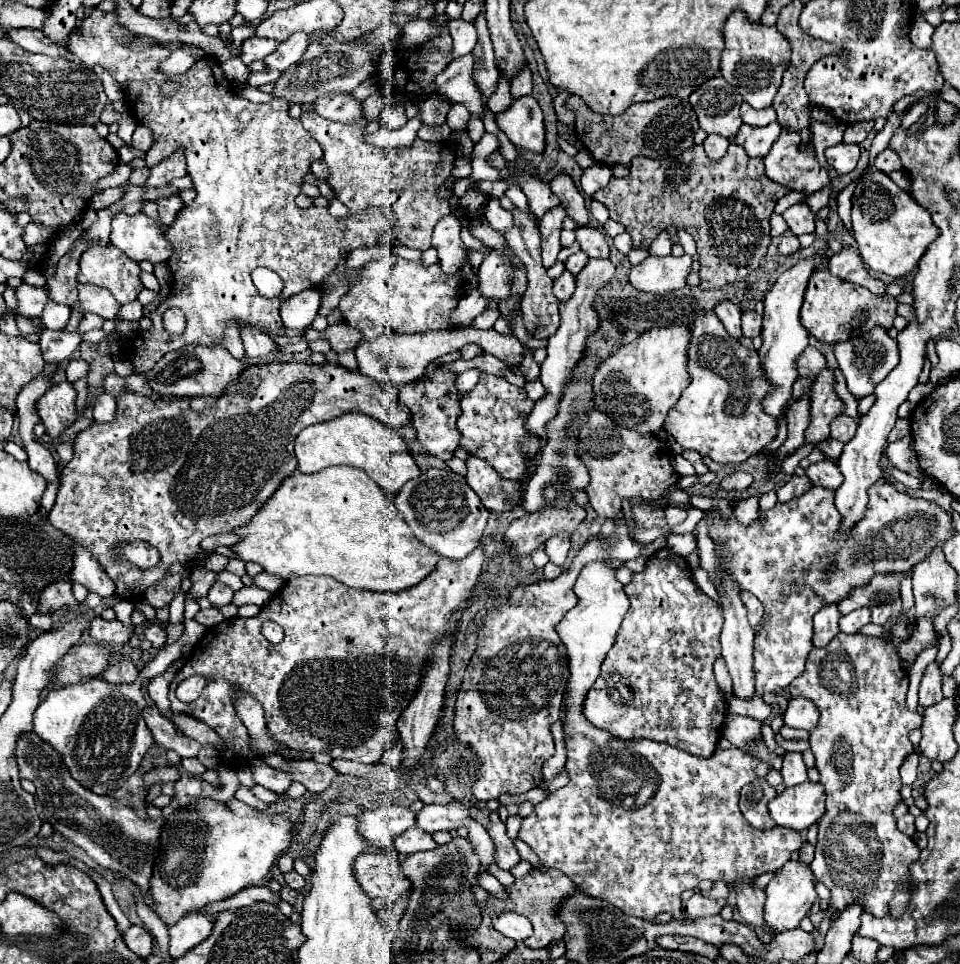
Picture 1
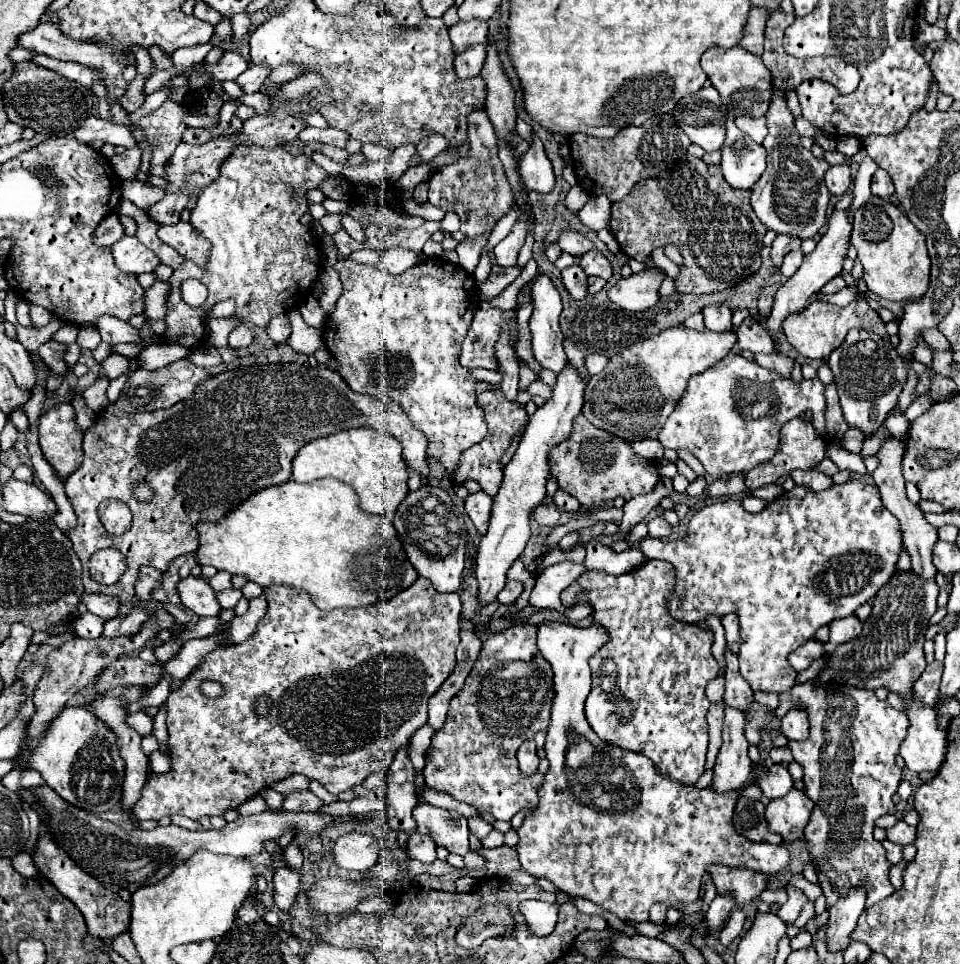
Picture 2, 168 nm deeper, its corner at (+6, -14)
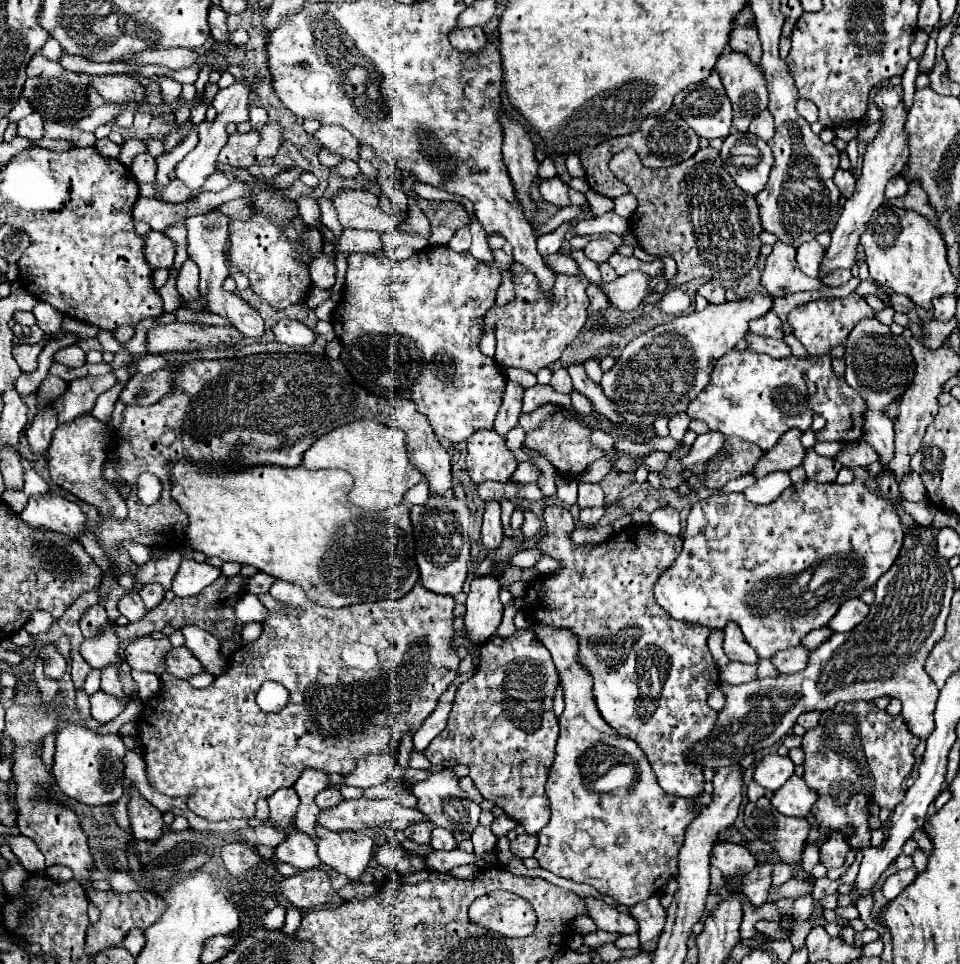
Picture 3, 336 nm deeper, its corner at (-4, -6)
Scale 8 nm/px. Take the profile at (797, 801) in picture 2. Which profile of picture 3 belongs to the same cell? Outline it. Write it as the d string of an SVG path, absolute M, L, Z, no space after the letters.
M792 776L786 780L782 788L778 788L772 796L772 806L784 814L784 816L796 816L796 818L806 818L810 816L810 808L816 802L818 794L810 790L800 776Z

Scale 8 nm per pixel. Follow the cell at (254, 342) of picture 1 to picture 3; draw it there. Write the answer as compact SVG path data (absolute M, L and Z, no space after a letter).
M212 210L208 214L188 218L186 228L188 228L188 256L200 268L200 294L206 298L206 308L218 316L226 316L232 322L232 326L236 326L246 338L260 338L264 334L264 320L258 314L258 310L244 302L240 296L226 292L222 288L222 282L228 276L228 268L222 256L222 248L228 240L228 218Z

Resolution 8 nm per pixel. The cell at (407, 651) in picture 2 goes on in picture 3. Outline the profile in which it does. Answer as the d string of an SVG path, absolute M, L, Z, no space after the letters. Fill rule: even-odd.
M276 580L270 588L270 594L280 600L280 602L286 602L286 604L294 604L294 606L300 606L304 610L304 614L300 618L288 618L288 616L282 616L282 614L272 614L268 612L266 620L264 620L264 630L262 630L262 636L254 642L254 646L246 646L246 648L240 648L234 656L232 656L232 662L226 670L226 674L218 676L216 682L210 686L210 688L194 688L194 686L188 686L186 680L180 680L176 676L172 676L164 664L164 659L168 651L172 649L172 644L168 638L162 638L162 640L154 640L150 636L144 636L144 638L136 638L128 645L125 651L125 661L129 664L131 669L140 670L140 668L148 668L148 672L156 674L158 680L160 680L160 690L156 694L156 698L144 702L144 710L140 714L140 724L138 724L138 730L140 730L140 744L144 748L144 762L146 762L146 778L150 782L150 786L166 796L172 796L172 798L178 798L178 796L188 796L190 792L194 792L194 796L188 800L188 808L206 818L206 820L230 820L230 818L252 818L254 816L254 804L256 800L260 798L268 798L272 796L278 788L286 788L286 786L294 786L294 782L298 780L300 772L306 768L306 766L312 766L312 768L318 768L318 770L324 770L326 774L330 772L336 772L336 774L350 774L354 768L356 768L356 762L360 756L364 754L372 754L372 752L390 752L390 740L392 738L402 738L406 730L412 730L416 732L422 722L426 720L426 716L436 708L436 702L438 698L446 692L446 688L450 686L450 682L456 678L456 668L460 664L460 658L458 654L452 650L452 634L454 634L454 598L452 596L434 596L434 592L426 592L426 588L422 588L420 584L416 584L412 588L410 594L406 594L402 600L384 600L384 602L368 602L368 604L356 604L356 606L346 606L346 608L326 608L326 606L320 606L316 602L312 602L300 586L292 584L292 582L284 582L284 580ZM266 680L272 680L272 682L280 682L288 692L290 692L290 700L288 704L280 710L280 712L274 712L274 714L266 714L258 708L256 704L256 692L260 690L260 686L266 682Z

